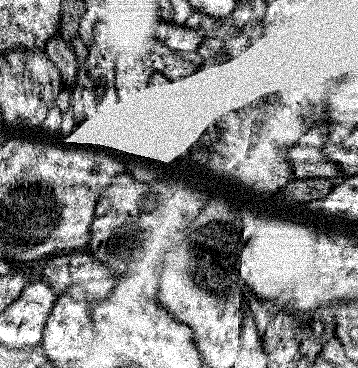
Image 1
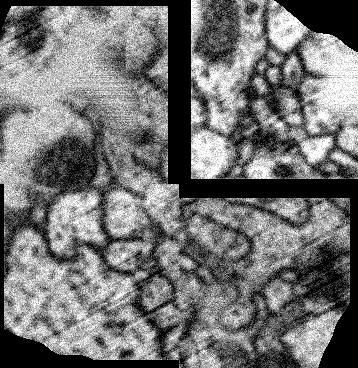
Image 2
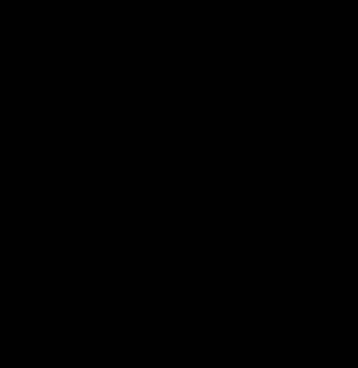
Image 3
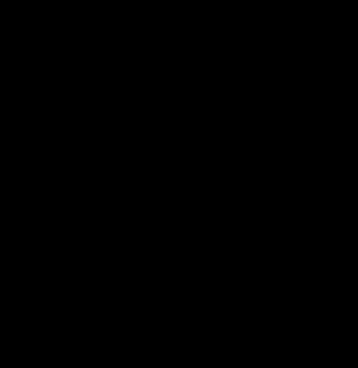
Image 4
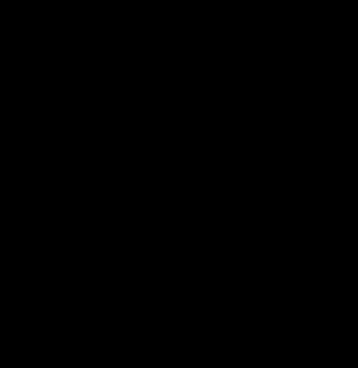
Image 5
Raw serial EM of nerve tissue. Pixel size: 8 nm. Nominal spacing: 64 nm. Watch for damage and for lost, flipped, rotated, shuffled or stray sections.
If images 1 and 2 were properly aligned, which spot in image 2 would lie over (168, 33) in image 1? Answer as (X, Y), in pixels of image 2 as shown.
(285, 276)

